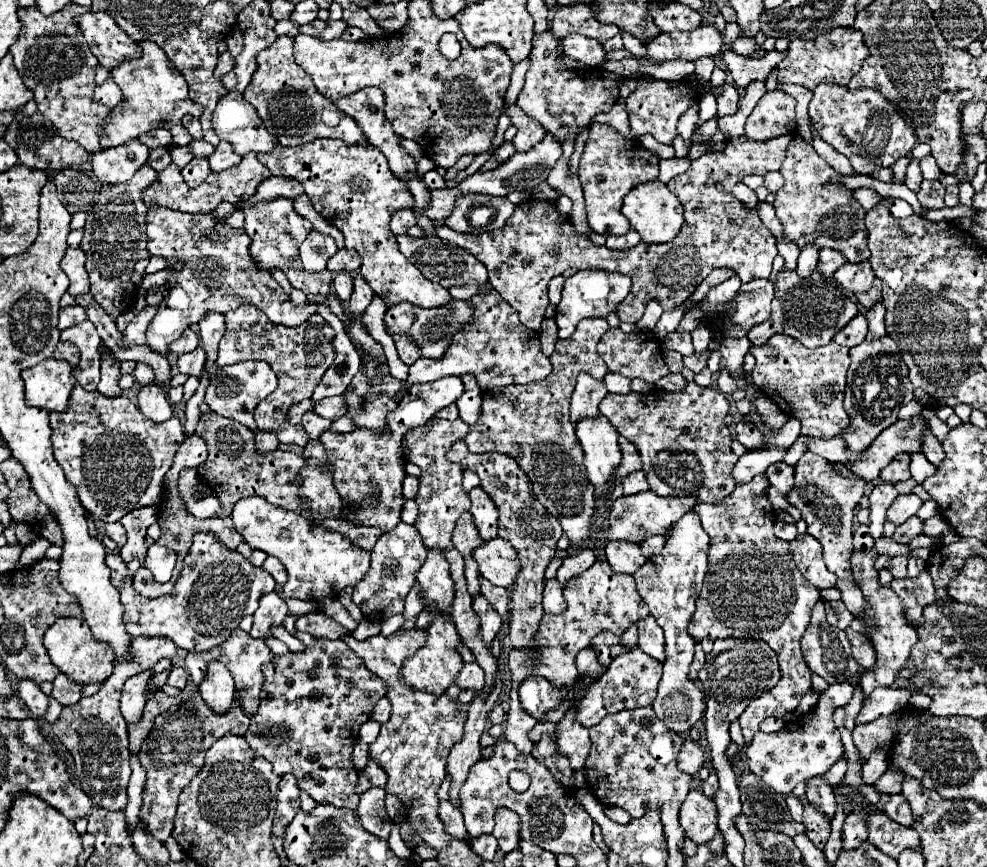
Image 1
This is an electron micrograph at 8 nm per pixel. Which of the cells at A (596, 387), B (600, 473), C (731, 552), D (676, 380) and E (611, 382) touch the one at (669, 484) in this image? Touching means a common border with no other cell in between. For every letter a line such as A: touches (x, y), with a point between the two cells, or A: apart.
A: touches (600, 404)
B: touches (611, 423)
C: touches (717, 502)
D: touches (670, 391)
E: touches (619, 393)

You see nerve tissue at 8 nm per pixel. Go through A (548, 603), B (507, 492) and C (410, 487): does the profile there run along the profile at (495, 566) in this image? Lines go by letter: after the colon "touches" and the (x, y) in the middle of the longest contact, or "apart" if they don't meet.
A: apart
B: touches (516, 554)
C: apart

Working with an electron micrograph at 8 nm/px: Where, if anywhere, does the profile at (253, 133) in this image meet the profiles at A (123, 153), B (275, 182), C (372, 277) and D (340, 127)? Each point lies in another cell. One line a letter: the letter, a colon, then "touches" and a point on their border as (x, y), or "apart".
A: apart
B: apart
C: touches (268, 152)
D: touches (260, 118)

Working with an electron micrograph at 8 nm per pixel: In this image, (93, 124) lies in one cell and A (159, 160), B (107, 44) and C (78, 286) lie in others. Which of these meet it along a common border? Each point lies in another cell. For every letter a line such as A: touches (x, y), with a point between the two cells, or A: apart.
A: apart
B: touches (85, 38)
C: apart

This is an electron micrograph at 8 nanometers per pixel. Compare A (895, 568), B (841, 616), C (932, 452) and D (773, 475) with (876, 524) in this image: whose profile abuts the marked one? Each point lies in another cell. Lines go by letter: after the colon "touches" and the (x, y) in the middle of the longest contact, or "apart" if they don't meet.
A: apart
B: apart
C: apart
D: apart

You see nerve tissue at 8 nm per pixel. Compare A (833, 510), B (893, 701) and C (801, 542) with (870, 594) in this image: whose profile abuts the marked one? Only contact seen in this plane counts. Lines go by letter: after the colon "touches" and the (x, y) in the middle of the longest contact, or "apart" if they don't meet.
A: touches (861, 593)
B: touches (878, 687)
C: apart

